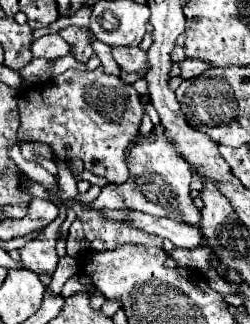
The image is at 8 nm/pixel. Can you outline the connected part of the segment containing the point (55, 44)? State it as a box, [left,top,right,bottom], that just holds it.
[33,34,69,58]

